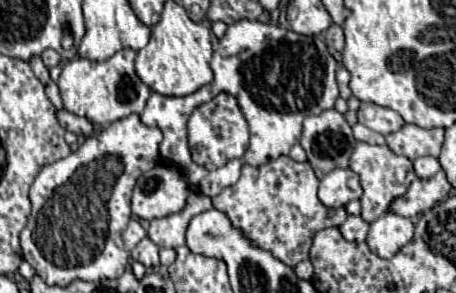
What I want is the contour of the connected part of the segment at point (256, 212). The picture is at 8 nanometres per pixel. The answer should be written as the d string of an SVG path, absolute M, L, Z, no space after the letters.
M279 157L263 167L243 167L239 181L223 189L215 199L213 207L223 211L235 229L241 229L251 245L267 249L275 259L289 267L309 259L311 239L317 231L327 227L339 227L347 213L345 209L329 211L317 197L319 179L315 177L309 163L297 163L291 157Z

